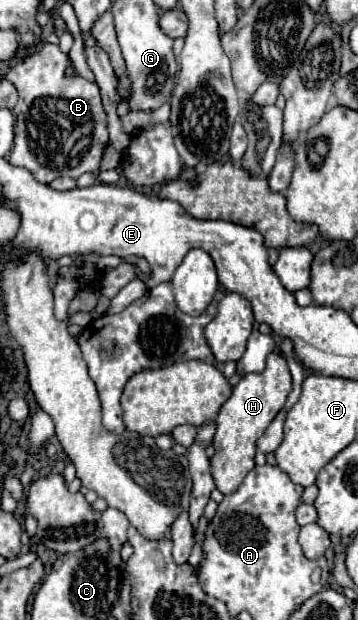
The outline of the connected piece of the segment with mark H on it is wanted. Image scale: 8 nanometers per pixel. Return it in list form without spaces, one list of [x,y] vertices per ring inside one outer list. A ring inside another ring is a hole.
[[[272,351],[266,359],[264,373],[244,375],[240,383],[234,387],[230,399],[222,405],[216,417],[218,429],[212,441],[212,445],[216,447],[216,455],[210,459],[210,465],[212,465],[216,487],[224,495],[234,493],[242,485],[244,477],[254,469],[256,441],[272,423],[272,419],[278,415],[278,411],[284,407],[284,401],[290,391],[292,391],[292,375],[290,375],[288,363],[284,355]]]

